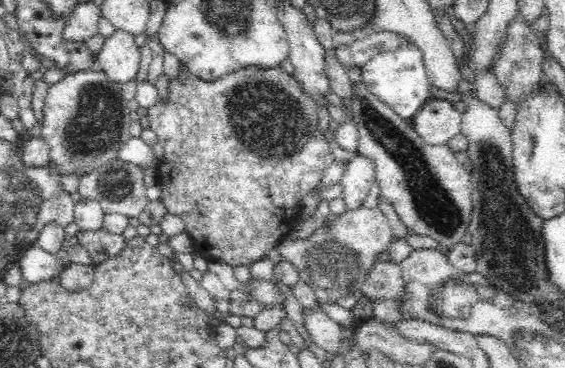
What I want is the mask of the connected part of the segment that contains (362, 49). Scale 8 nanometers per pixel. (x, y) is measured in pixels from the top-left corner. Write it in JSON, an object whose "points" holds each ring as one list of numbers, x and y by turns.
{"points":[[370,30,367,34,359,36,353,44,335,48,335,54,338,59,341,59,341,64,346,69,349,69,351,65,358,65,361,68,372,55,386,49,394,49,398,45,400,45,398,34]]}

